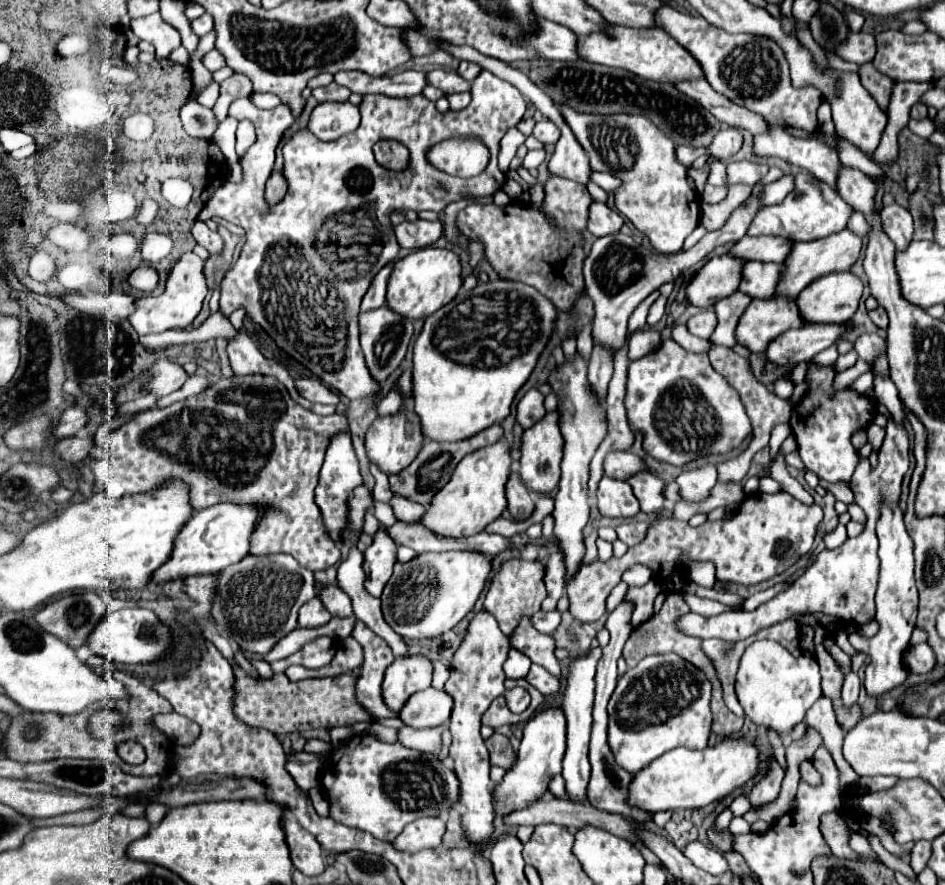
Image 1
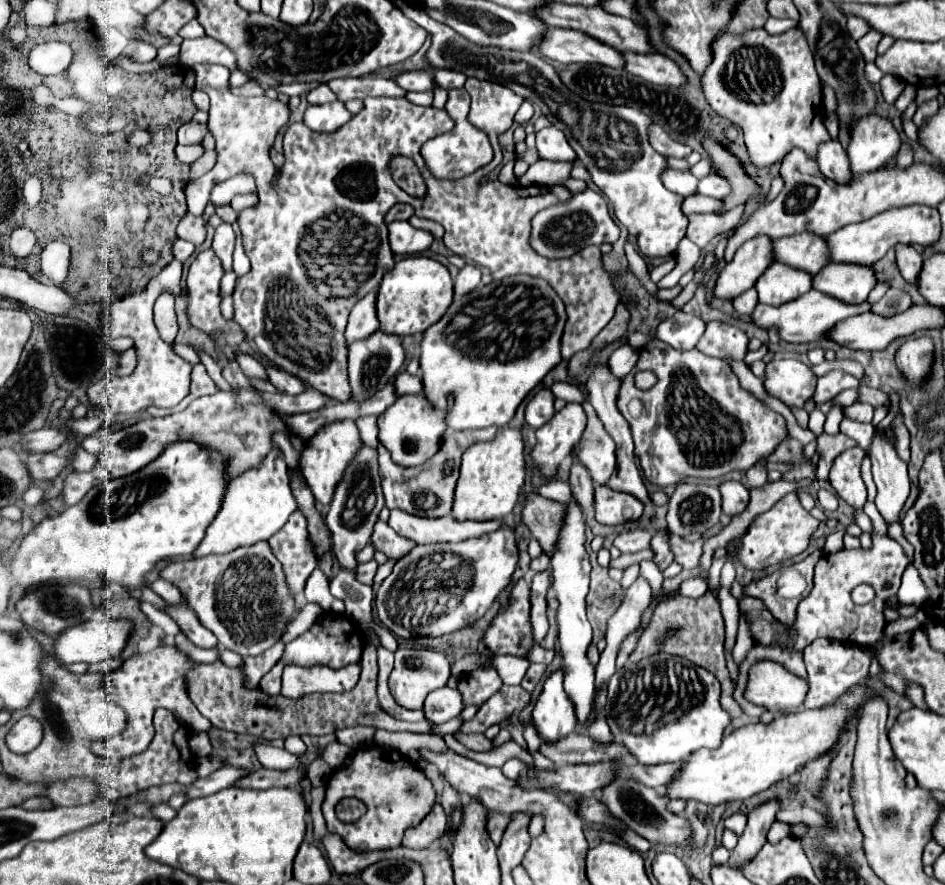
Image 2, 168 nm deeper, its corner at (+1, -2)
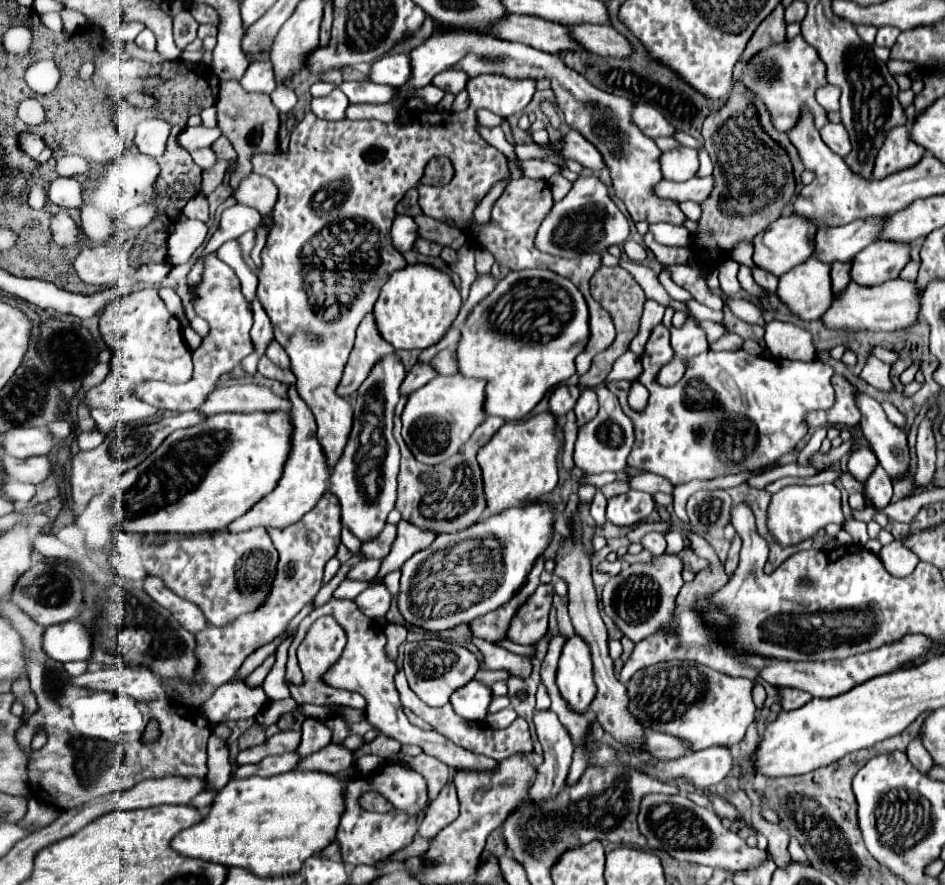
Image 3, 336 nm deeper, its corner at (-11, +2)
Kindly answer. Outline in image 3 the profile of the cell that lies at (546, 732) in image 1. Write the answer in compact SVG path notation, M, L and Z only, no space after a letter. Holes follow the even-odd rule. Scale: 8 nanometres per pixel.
M579 634L571 636L563 648L557 670L557 686L575 712L585 714L589 710L589 700L593 700L593 692L597 692L597 688L593 684L591 650Z

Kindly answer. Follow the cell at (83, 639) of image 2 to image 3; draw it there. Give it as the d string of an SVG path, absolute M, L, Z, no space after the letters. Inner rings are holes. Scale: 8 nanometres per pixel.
M77 620L49 626L43 632L43 650L49 658L59 662L87 660L89 658L89 636L81 630Z

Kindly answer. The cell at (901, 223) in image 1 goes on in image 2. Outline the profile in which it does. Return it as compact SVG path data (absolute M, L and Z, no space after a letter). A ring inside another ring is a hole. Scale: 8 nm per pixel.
M895 244L895 256L897 256L897 266L901 270L901 276L913 284L917 280L917 272L921 270L921 254L911 246L911 244Z

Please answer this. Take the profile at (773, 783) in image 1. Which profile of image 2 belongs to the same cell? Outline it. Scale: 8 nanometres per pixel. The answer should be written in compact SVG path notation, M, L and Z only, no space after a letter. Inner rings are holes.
M771 798L749 812L747 826L745 826L743 834L739 836L735 850L731 852L731 858L729 858L731 866L739 868L747 860L747 856L757 854L757 848L761 848L761 844L765 844L765 840L767 840L767 830L773 824L777 812L779 812L777 798Z

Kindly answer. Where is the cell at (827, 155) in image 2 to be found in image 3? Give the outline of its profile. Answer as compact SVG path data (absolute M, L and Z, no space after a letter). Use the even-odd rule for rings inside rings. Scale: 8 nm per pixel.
M829 122L829 124L825 124L819 132L821 132L823 142L825 142L835 154L839 154L839 156L847 156L847 154L849 154L851 144L849 144L849 134L845 132L845 126L843 126L843 124L833 124L833 122Z

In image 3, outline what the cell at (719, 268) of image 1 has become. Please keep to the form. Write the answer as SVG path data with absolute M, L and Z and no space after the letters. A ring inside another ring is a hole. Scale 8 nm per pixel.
M781 216L779 220L775 220L765 232L761 232L761 236L757 236L757 240L753 242L755 244L755 254L753 254L753 260L759 268L775 274L775 276L781 276L785 272L789 272L791 268L803 264L805 260L809 260L813 256L813 240L815 240L815 232L817 232L817 226L809 220L805 220L803 216Z

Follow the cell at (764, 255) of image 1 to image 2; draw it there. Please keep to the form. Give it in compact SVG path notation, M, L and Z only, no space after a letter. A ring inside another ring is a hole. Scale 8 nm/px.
M803 232L801 236L783 236L773 240L773 258L775 262L787 264L791 268L801 268L809 274L817 274L825 266L825 248L821 248L819 236L809 236L809 232Z

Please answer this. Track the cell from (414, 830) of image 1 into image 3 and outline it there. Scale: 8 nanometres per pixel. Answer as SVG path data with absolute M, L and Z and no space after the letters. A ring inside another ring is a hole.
M449 782L439 792L439 796L431 802L425 820L419 824L419 834L435 838L445 826L449 826L459 816L459 800L455 794L455 784Z

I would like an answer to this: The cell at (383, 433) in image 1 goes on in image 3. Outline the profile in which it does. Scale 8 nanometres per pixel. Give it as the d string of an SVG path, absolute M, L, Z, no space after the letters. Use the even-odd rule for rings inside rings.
M463 374L437 376L423 388L415 390L401 414L403 420L403 440L413 452L413 456L429 466L441 464L455 456L459 448L471 438L475 428L485 420L485 380L465 378Z

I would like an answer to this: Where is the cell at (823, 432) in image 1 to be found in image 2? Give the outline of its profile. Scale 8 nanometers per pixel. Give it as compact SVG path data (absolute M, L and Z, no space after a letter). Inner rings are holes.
M861 448L841 452L831 466L829 484L839 498L843 498L849 506L861 508L867 500L867 490L861 480L861 460L865 452Z

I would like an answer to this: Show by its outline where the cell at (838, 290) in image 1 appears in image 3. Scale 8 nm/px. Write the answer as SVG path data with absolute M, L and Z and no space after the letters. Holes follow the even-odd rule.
M881 240L853 258L853 280L857 284L881 284L897 278L911 260L911 246L905 242Z

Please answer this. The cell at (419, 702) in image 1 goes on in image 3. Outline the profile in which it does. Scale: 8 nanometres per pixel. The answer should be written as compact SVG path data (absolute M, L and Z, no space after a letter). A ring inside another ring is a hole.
M471 680L451 696L451 704L455 712L465 720L485 720L487 708L491 704L491 688L481 680Z

